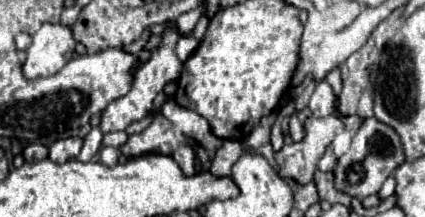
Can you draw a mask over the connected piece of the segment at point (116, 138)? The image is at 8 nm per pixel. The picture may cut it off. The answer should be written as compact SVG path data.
M126 131L111 132L103 136L102 146L119 148L127 140L128 134L126 133Z

